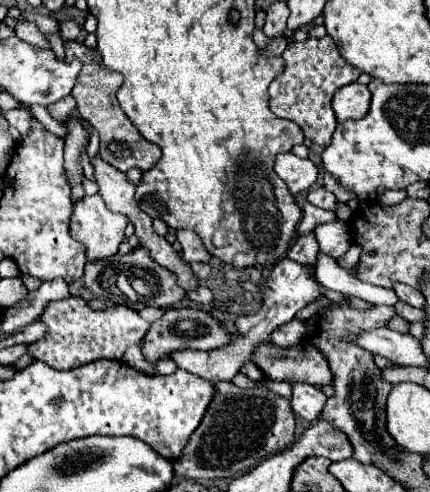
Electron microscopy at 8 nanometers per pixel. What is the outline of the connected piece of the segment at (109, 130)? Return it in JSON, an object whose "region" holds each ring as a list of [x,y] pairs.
{"region":[[[66,42],[66,62],[74,60],[74,58],[82,60],[82,70],[78,74],[78,82],[72,90],[72,96],[78,102],[80,116],[84,120],[88,120],[100,134],[100,156],[104,156],[104,160],[108,164],[112,164],[114,168],[118,168],[122,172],[126,172],[134,166],[138,166],[142,170],[156,166],[160,160],[160,148],[152,146],[148,140],[144,140],[144,136],[140,136],[140,132],[126,118],[126,112],[120,108],[120,104],[116,100],[116,92],[122,84],[122,76],[118,72],[104,68],[104,64],[100,64],[98,50],[88,50],[80,42]]]}

